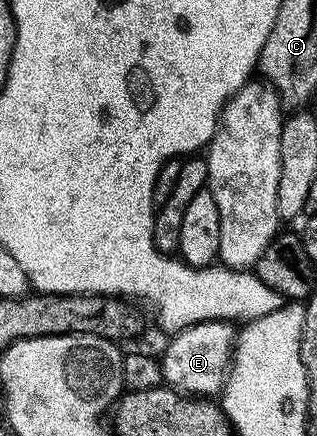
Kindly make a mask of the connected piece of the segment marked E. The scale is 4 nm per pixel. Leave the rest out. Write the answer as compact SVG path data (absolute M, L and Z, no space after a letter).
M220 320L204 321L191 327L185 327L183 331L177 332L171 339L174 340L167 345L166 352L160 355L162 378L165 386L173 387L174 390L191 397L217 396L223 390L230 361L234 354L234 345L236 342L235 324Z

